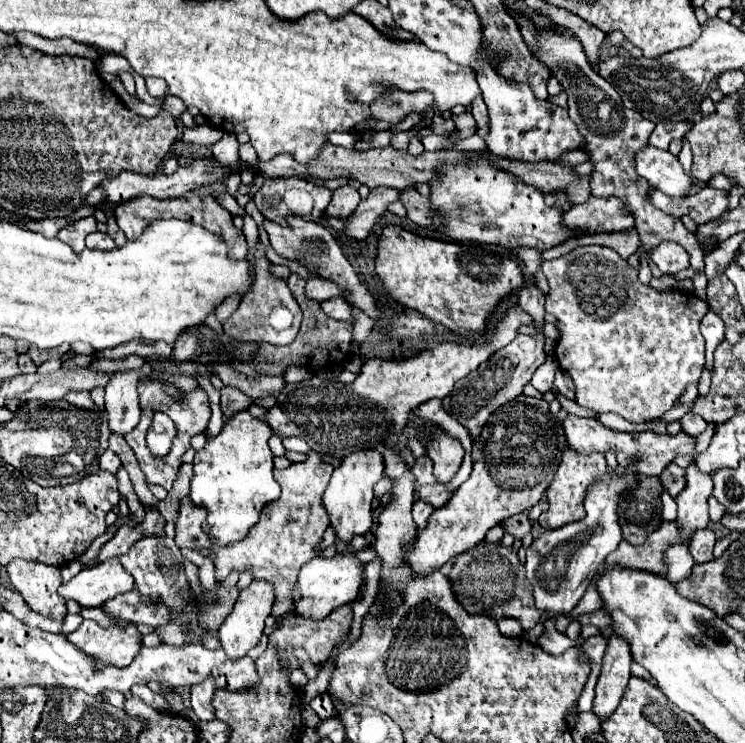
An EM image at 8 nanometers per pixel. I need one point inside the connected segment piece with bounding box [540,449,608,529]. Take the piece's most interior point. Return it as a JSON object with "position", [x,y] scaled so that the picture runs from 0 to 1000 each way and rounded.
{"position":[773,637]}

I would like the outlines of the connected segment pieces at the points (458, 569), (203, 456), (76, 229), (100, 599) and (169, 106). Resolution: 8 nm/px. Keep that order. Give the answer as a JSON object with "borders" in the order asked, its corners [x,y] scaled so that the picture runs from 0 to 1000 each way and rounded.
{"borders":[[[[671,728],[666,731],[642,731],[636,739],[617,744],[609,758],[604,771],[599,774],[607,785],[607,795],[615,806],[615,812],[628,822],[628,825],[652,825],[660,833],[674,833],[674,830],[687,830],[695,833],[701,847],[711,849],[717,841],[728,833],[728,822],[719,820],[717,814],[717,801],[714,801],[714,787],[706,779],[706,766],[695,752],[695,744],[690,736],[674,736]]],[[[319,553],[295,585],[282,588],[277,602],[263,610],[255,672],[279,690],[271,712],[287,734],[325,728],[336,709],[346,704],[352,685],[376,669],[376,653],[365,642],[368,612],[360,602],[362,588],[365,577],[352,564],[338,561],[333,553]]],[[[115,292],[115,295],[102,297],[99,303],[86,306],[86,308],[78,314],[78,322],[86,324],[89,330],[94,330],[102,341],[107,341],[107,338],[113,335],[113,327],[107,327],[107,324],[113,322],[113,316],[126,314],[126,311],[129,311],[129,295],[126,295],[126,292]]],[[[142,752],[132,763],[115,763],[94,782],[83,785],[78,801],[83,806],[99,806],[110,817],[137,817],[142,809],[161,798],[172,798],[180,790],[180,779],[169,771],[158,752]]],[[[226,128],[226,131],[220,131],[220,147],[228,149],[228,152],[234,152],[236,160],[242,160],[242,152],[250,147],[250,141],[247,141],[244,133],[239,133],[234,128]]]]}

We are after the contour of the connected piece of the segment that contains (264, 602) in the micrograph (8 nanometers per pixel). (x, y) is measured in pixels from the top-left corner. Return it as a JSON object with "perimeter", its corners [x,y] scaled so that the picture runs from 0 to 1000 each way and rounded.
{"perimeter":[[[341,782],[336,790],[322,795],[314,822],[309,825],[309,830],[303,830],[303,836],[298,838],[298,847],[293,847],[293,860],[298,865],[298,873],[309,887],[322,887],[338,871],[346,868],[354,849],[354,836],[365,825],[365,814],[368,814],[368,793],[360,782]]]}

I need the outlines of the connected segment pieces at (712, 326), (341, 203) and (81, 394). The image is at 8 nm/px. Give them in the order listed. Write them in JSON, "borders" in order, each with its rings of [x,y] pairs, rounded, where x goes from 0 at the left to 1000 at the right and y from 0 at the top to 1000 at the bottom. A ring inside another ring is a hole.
{"borders":[[[[958,419],[948,421],[948,427],[942,429],[942,451],[948,456],[948,497],[956,502],[958,472],[972,459],[972,435]]],[[[462,249],[462,252],[454,252],[448,260],[446,260],[446,271],[438,281],[438,287],[443,292],[451,292],[451,295],[459,295],[459,292],[467,292],[475,279],[481,279],[481,257],[472,252],[472,249]]],[[[99,526],[99,529],[91,529],[86,537],[89,537],[89,540],[94,540],[94,545],[99,545],[99,548],[121,550],[121,553],[137,556],[137,550],[132,550],[132,548],[126,545],[126,540],[121,537],[121,529],[115,529],[115,526]]]]}

